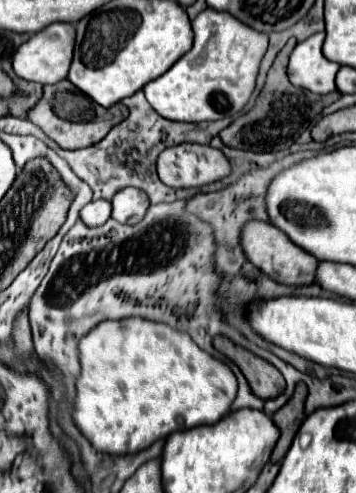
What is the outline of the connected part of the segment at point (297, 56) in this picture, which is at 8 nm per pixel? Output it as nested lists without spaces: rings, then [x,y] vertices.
[[[316,33],[306,41],[298,43],[290,55],[286,73],[290,77],[290,83],[302,89],[310,89],[312,93],[318,95],[328,95],[336,91],[334,77],[340,65],[328,61],[322,55],[322,43],[324,43],[324,33]]]

